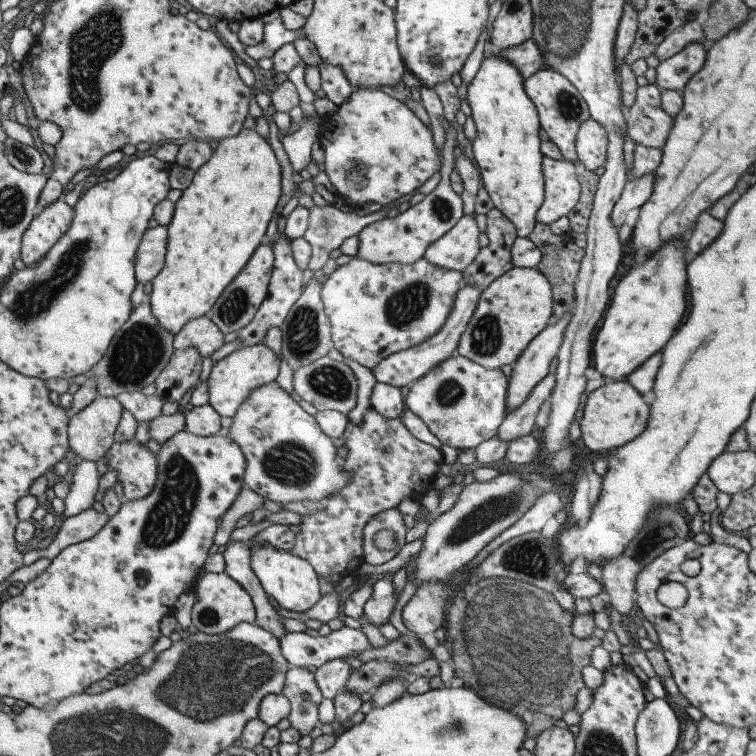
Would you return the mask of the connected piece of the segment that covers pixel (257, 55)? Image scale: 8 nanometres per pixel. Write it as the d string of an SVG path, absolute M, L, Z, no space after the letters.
M278 10L269 12L261 17L263 22L262 42L252 46L246 46L245 51L250 58L260 60L260 58L272 58L273 54L286 42L293 42L301 37L295 35L295 31L289 31L282 22L282 17Z

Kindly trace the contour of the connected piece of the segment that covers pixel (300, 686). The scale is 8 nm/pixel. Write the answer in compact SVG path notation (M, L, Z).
M289 666L285 672L282 693L291 704L287 718L301 736L308 735L314 727L320 725L318 707L323 696L317 685L315 673L306 667Z

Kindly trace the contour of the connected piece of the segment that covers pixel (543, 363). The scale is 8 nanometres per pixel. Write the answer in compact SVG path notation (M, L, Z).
M568 311L562 319L553 319L513 364L505 398L508 413L514 412L549 373L550 363L557 356L570 317L571 311Z

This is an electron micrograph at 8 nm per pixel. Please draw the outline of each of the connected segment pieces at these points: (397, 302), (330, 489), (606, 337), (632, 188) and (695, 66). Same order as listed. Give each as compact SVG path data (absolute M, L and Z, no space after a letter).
M353 257L323 280L321 286L321 299L330 319L334 347L344 357L372 371L391 354L432 338L450 316L462 284L461 272L436 266L424 257L411 265L377 265Z
M276 381L258 387L240 404L232 417L232 424L224 431L241 448L246 459L243 483L263 496L285 505L297 500L321 500L335 495L351 481L345 471L344 459L338 456L332 439L322 432L314 416L306 413L290 393L284 391Z
M672 240L654 256L648 256L644 262L636 256L638 264L628 271L626 276L618 282L614 296L605 310L603 319L598 326L591 354L592 366L605 378L614 378L616 381L622 376L628 376L641 364L644 364L653 354L661 352L674 336L678 324L682 324L686 312L686 246L682 240Z
M654 173L645 174L640 178L632 178L626 183L611 212L612 222L617 230L624 224L626 214L634 208L640 208L645 203L646 196L652 194L652 188L654 188L654 176L652 174Z
M694 41L662 61L656 67L656 86L662 91L675 90L681 93L690 78L703 67L707 49L702 43Z

